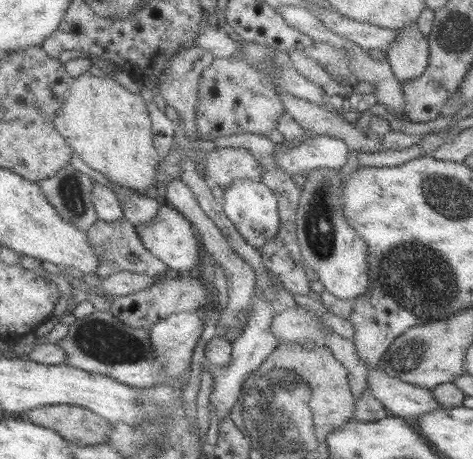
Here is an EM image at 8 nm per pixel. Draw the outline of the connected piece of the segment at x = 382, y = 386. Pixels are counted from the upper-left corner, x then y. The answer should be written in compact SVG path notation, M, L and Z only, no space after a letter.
M380 368L369 371L366 386L371 396L376 398L389 414L408 421L443 407L433 398L430 390L389 376Z

